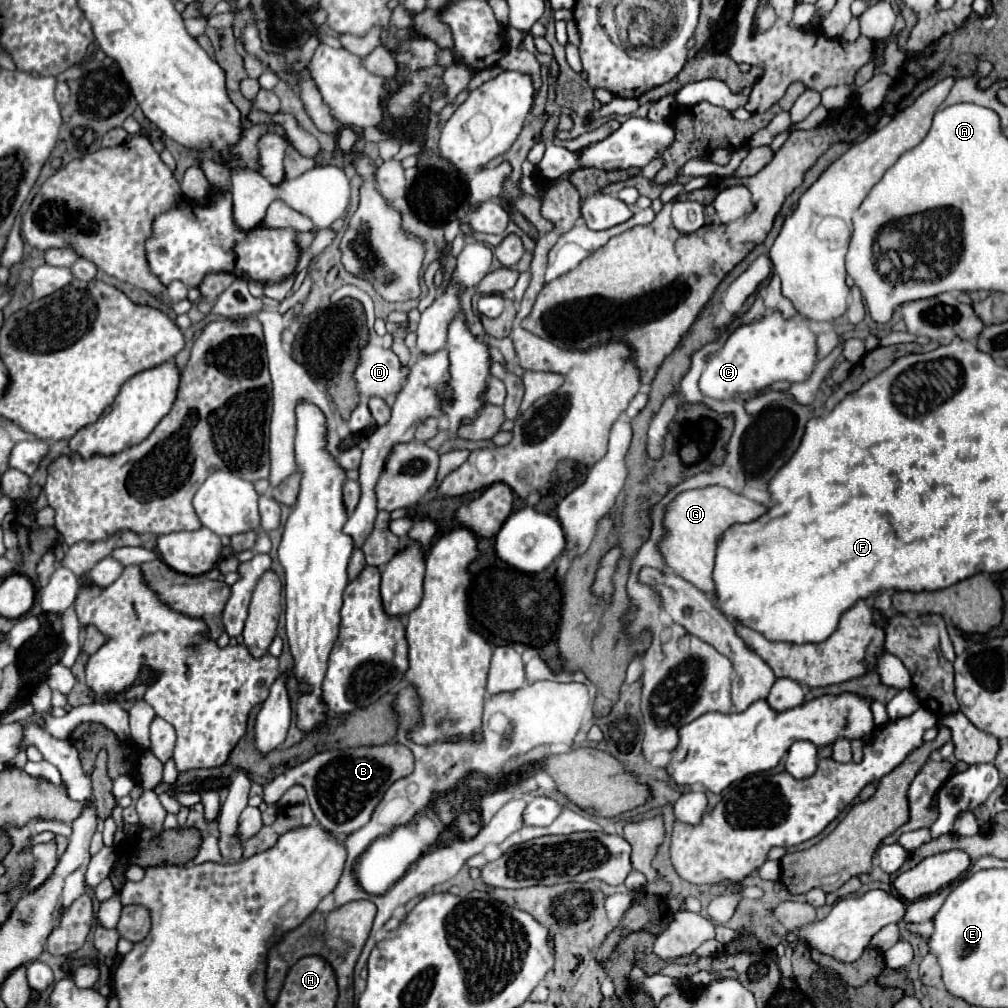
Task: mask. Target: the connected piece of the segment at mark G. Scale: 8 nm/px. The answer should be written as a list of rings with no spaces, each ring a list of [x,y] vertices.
[[[705,486],[695,490],[685,490],[677,494],[665,508],[663,528],[665,534],[659,542],[665,566],[669,566],[677,576],[689,580],[709,598],[713,598],[713,548],[717,548],[717,536],[729,528],[729,524],[743,524],[755,520],[765,512],[765,506],[749,500],[743,494],[731,492],[723,486]]]

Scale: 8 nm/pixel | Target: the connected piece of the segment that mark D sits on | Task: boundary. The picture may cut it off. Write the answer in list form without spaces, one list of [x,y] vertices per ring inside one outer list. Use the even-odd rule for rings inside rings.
[[[382,337],[379,338],[381,344],[377,344],[377,340],[368,340],[359,350],[359,362],[353,372],[357,394],[363,398],[395,396],[409,372],[409,368],[401,366],[399,358],[392,351],[383,348]]]

